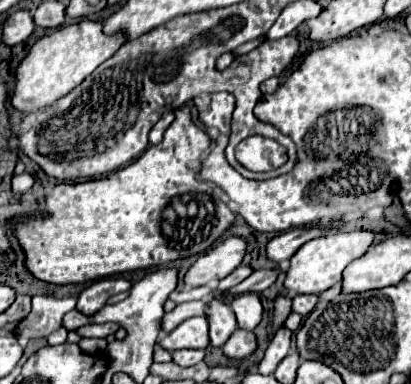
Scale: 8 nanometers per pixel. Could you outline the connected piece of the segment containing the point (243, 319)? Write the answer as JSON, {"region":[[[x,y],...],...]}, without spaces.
{"region":[[[241,293],[241,295],[235,295],[233,301],[231,301],[231,309],[237,317],[237,325],[241,329],[255,329],[261,321],[261,315],[263,315],[263,305],[259,301],[257,295],[247,295],[247,293]]]}

